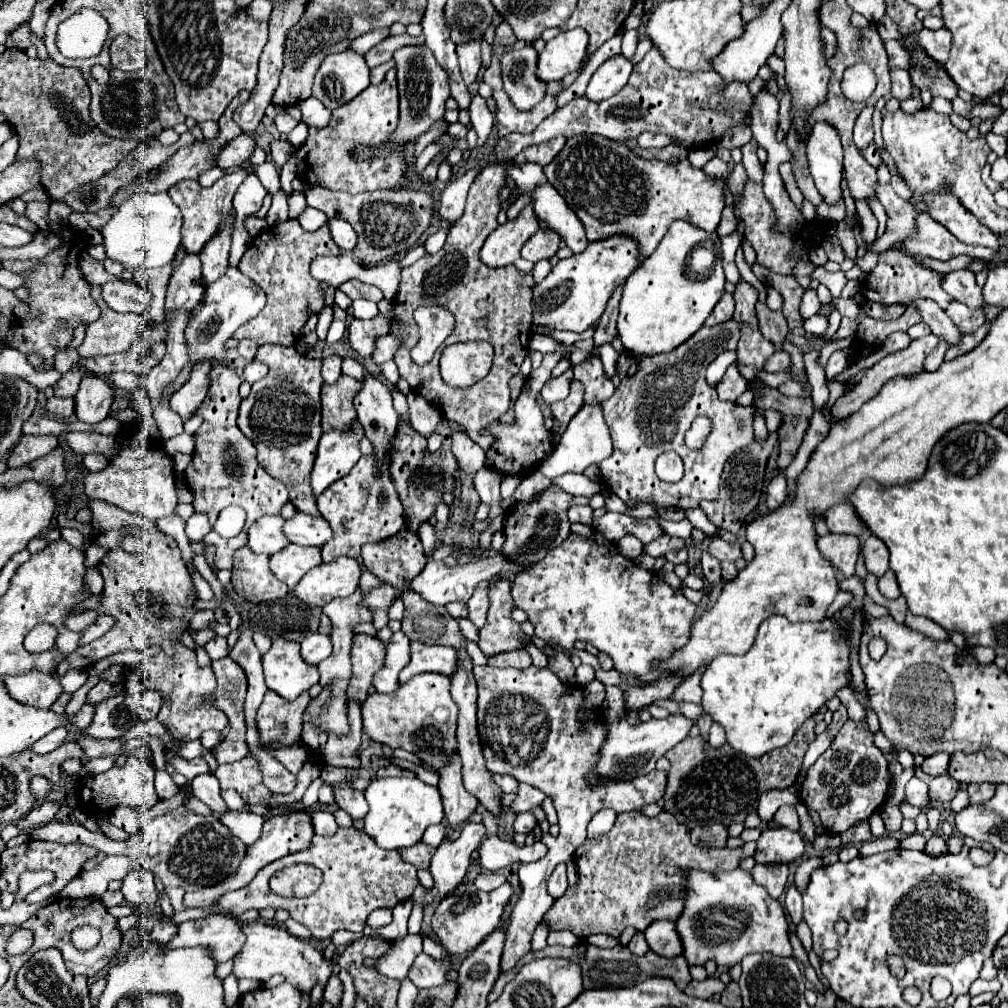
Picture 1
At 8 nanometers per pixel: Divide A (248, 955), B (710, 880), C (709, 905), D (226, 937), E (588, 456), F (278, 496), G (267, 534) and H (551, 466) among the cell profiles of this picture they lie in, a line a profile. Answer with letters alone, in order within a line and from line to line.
A
B C
D
E H
F
G

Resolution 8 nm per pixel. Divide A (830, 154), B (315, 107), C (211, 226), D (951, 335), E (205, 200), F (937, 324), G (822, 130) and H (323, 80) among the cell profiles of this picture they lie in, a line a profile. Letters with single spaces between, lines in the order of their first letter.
A G
B
C E
D F
H

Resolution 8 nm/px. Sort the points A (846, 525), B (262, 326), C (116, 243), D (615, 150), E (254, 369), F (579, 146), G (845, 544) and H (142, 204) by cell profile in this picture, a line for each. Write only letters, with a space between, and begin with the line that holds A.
A
B
C H
D F
E
G

